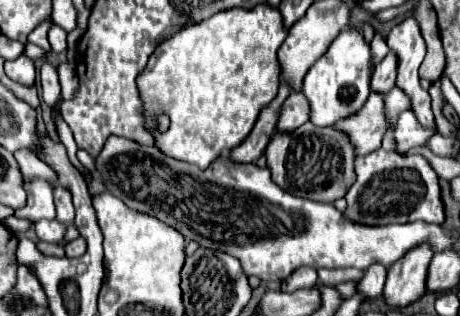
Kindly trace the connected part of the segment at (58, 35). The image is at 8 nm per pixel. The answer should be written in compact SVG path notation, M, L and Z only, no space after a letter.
M54 24L54 26L50 28L48 40L50 40L54 52L64 52L64 50L66 50L66 32L64 32L58 24Z

